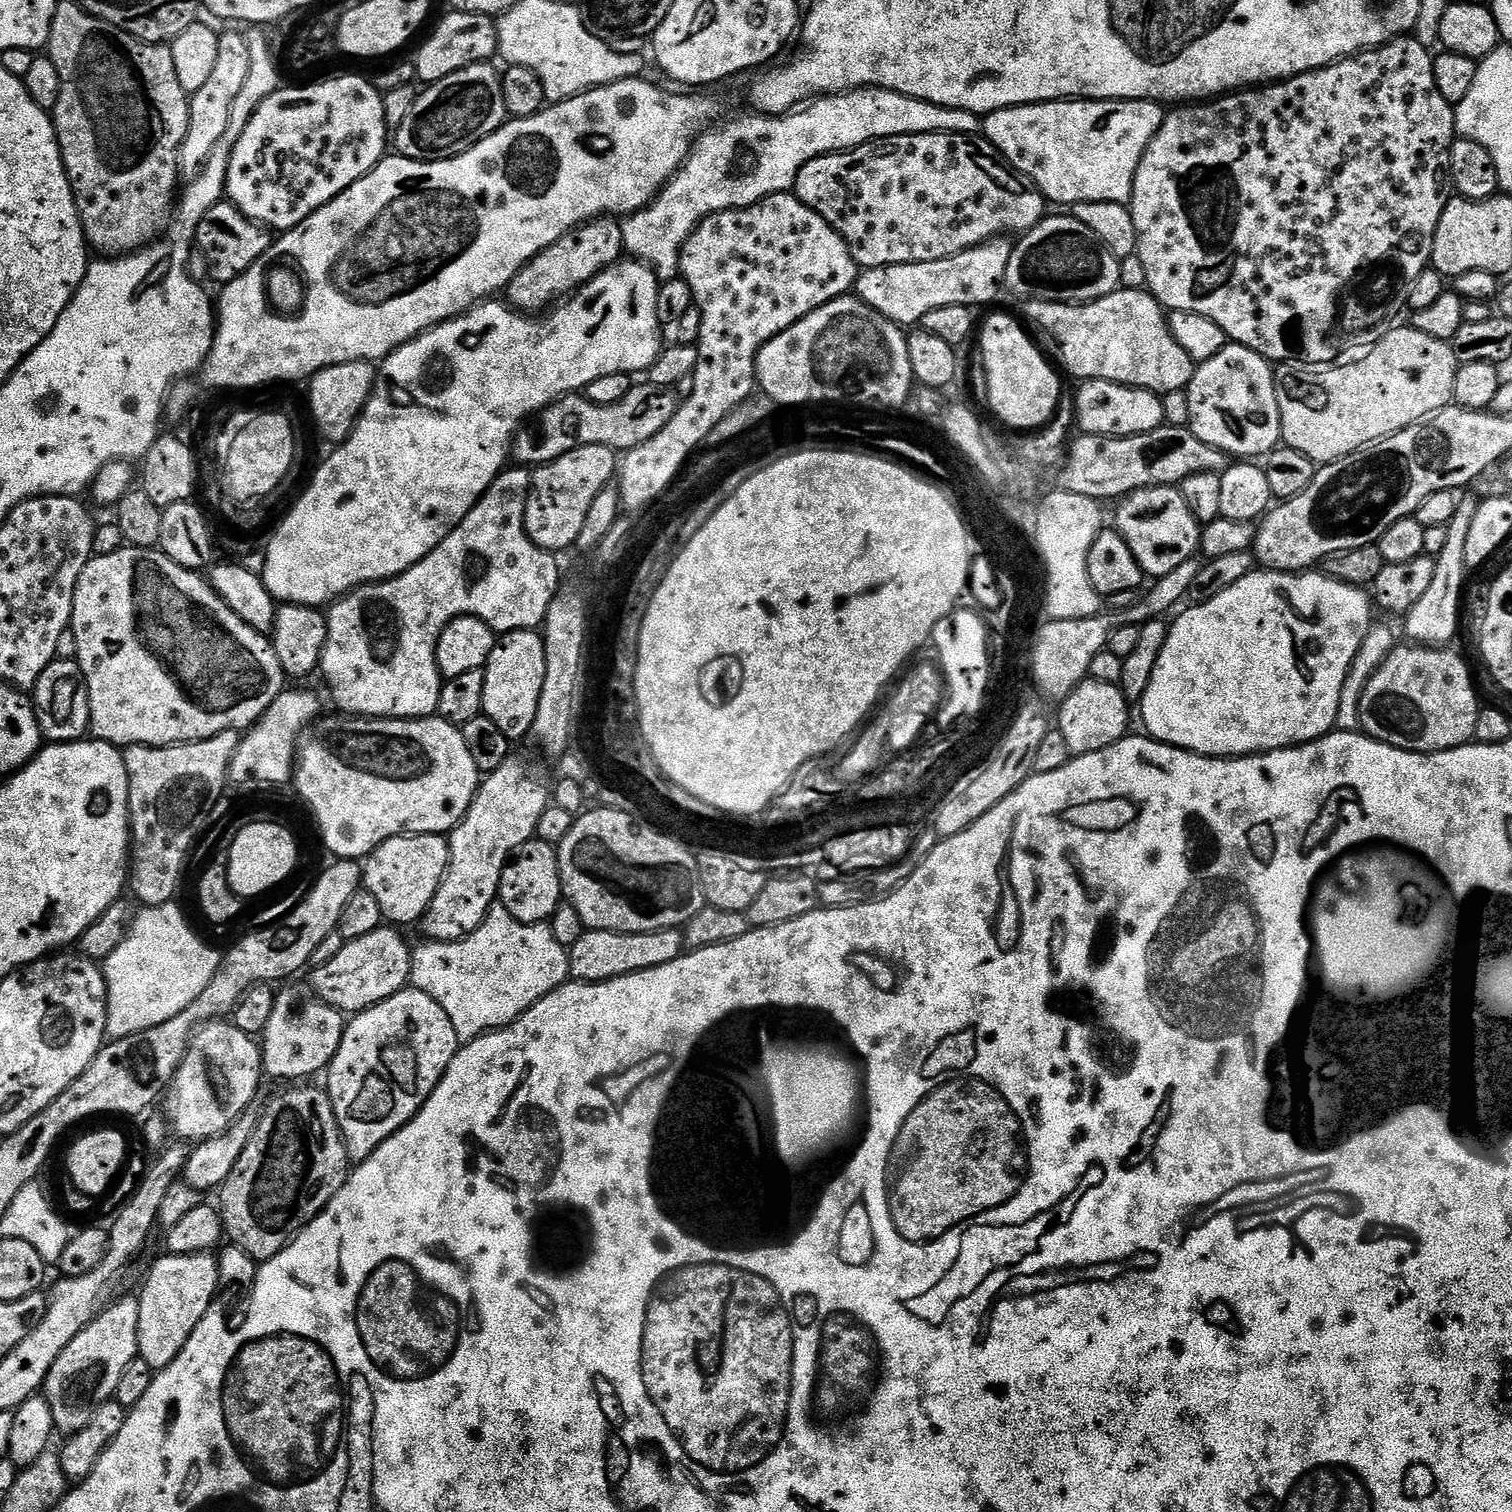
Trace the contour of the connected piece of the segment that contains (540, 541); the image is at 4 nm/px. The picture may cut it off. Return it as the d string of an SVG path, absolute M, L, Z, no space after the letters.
M587 444L581 448L554 458L554 462L541 464L532 472L532 485L528 491L524 525L526 534L538 548L547 552L561 554L575 545L582 521L594 498L613 483L618 472L618 453L615 448Z

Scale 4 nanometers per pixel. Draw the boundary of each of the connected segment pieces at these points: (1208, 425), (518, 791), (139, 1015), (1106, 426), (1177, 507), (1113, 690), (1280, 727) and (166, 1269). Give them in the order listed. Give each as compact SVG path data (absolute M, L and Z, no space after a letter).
M1227 343L1214 358L1203 361L1193 371L1186 389L1190 406L1188 427L1202 442L1227 452L1232 458L1263 458L1281 443L1280 415L1276 401L1274 368L1264 357L1241 344Z
M510 758L498 766L498 770L487 773L481 779L480 788L472 800L470 810L464 819L452 829L448 836L448 869L444 880L438 886L430 906L424 912L422 927L428 940L465 940L488 916L488 911L497 903L502 870L513 852L536 835L538 818L550 806L550 788L532 773L532 768L524 760Z
M179 903L163 904L153 908L144 906L140 913L131 917L128 932L114 950L102 961L104 981L108 987L108 1040L124 1039L128 1035L138 1034L140 1031L150 1030L162 1022L169 1022L170 1018L182 1014L206 986L210 985L215 971L220 964L221 953L215 952L194 929L188 925L184 912Z
M1085 380L1076 392L1079 431L1090 436L1133 436L1146 434L1164 423L1164 401L1145 388L1131 388L1109 380Z
M1179 487L1140 488L1123 497L1115 508L1114 528L1125 540L1145 577L1170 574L1170 570L1197 555L1202 544L1202 526L1190 514Z
M1085 678L1075 690L1059 705L1060 733L1066 737L1066 746L1070 746L1073 757L1094 754L1098 750L1106 750L1106 746L1114 746L1114 742L1129 735L1128 708L1129 700L1119 684L1107 684Z
M1254 570L1246 574L1246 578L1230 586L1230 590L1222 590L1218 598L1210 598L1210 602L1205 604L1192 604L1176 621L1171 621L1166 646L1162 646L1162 654L1158 654L1158 662L1150 674L1150 684L1146 686L1144 696L1138 702L1141 718L1148 720L1147 735L1162 744L1172 744L1175 748L1185 748L1188 752L1196 752L1200 756L1217 758L1276 752L1280 748L1294 748L1298 744L1309 744L1312 740L1327 736L1336 728L1342 686L1354 662L1354 654L1358 654L1358 646L1362 646L1362 638L1366 638L1374 623L1372 612L1374 613L1374 601L1365 589L1355 588L1354 585L1336 580L1333 576L1325 576L1320 570L1294 573Z
M199 1252L185 1256L164 1254L161 1260L153 1262L152 1269L144 1280L144 1289L138 1292L140 1302L138 1306L138 1356L146 1362L146 1366L154 1370L170 1366L170 1362L174 1362L174 1358L178 1358L178 1354L186 1346L190 1334L194 1334L198 1322L202 1322L202 1318L213 1307L212 1299L217 1299L220 1284L216 1261L215 1255Z

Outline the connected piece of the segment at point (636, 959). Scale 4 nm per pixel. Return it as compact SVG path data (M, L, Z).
M597 928L585 930L582 938L568 949L568 971L571 979L586 984L600 984L619 976L674 962L685 951L683 931L663 928L657 932L607 932Z

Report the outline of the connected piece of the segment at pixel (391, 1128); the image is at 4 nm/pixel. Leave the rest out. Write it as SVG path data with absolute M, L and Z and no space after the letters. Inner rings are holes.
M411 986L365 1012L355 1013L347 1021L342 1042L326 1069L326 1091L349 1161L364 1160L379 1144L386 1142L386 1138L393 1136L400 1127L414 1119L438 1086L457 1051L458 1041L454 1028L450 1026L450 1018L446 1018L446 1010L442 1010L434 998Z

